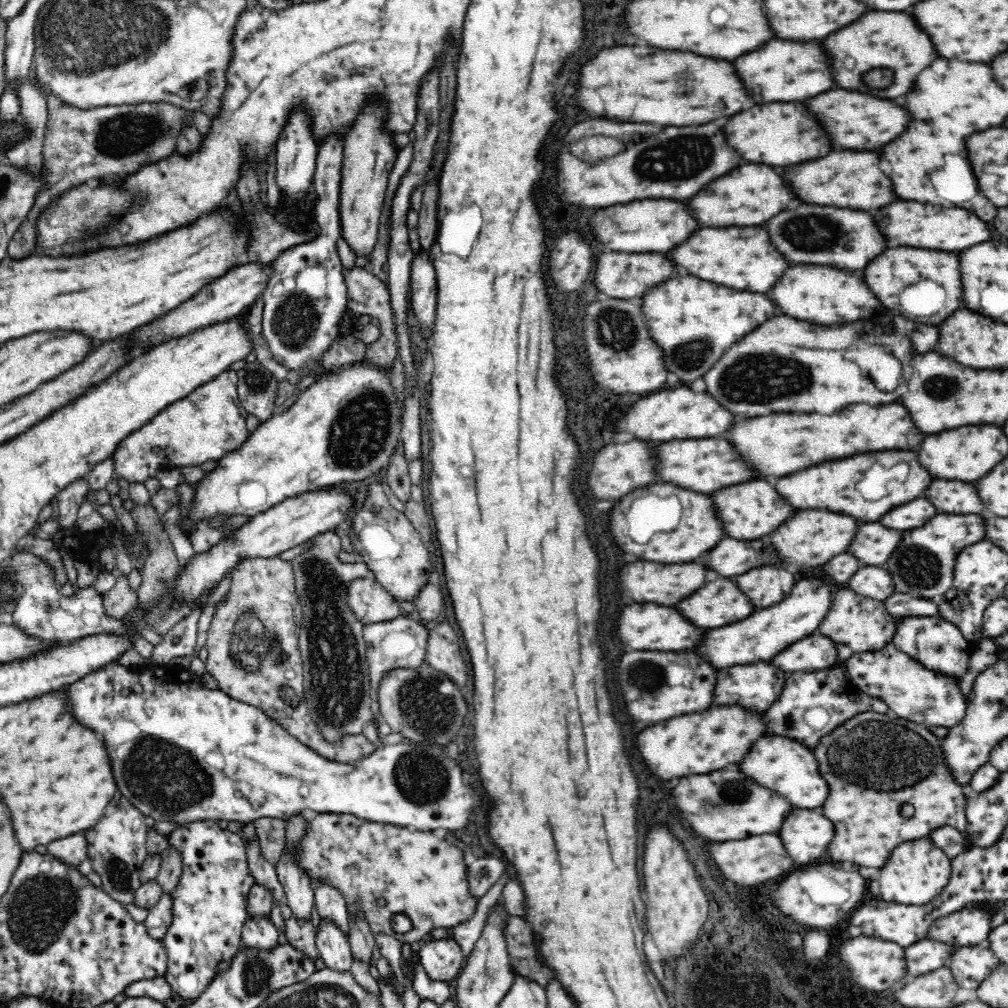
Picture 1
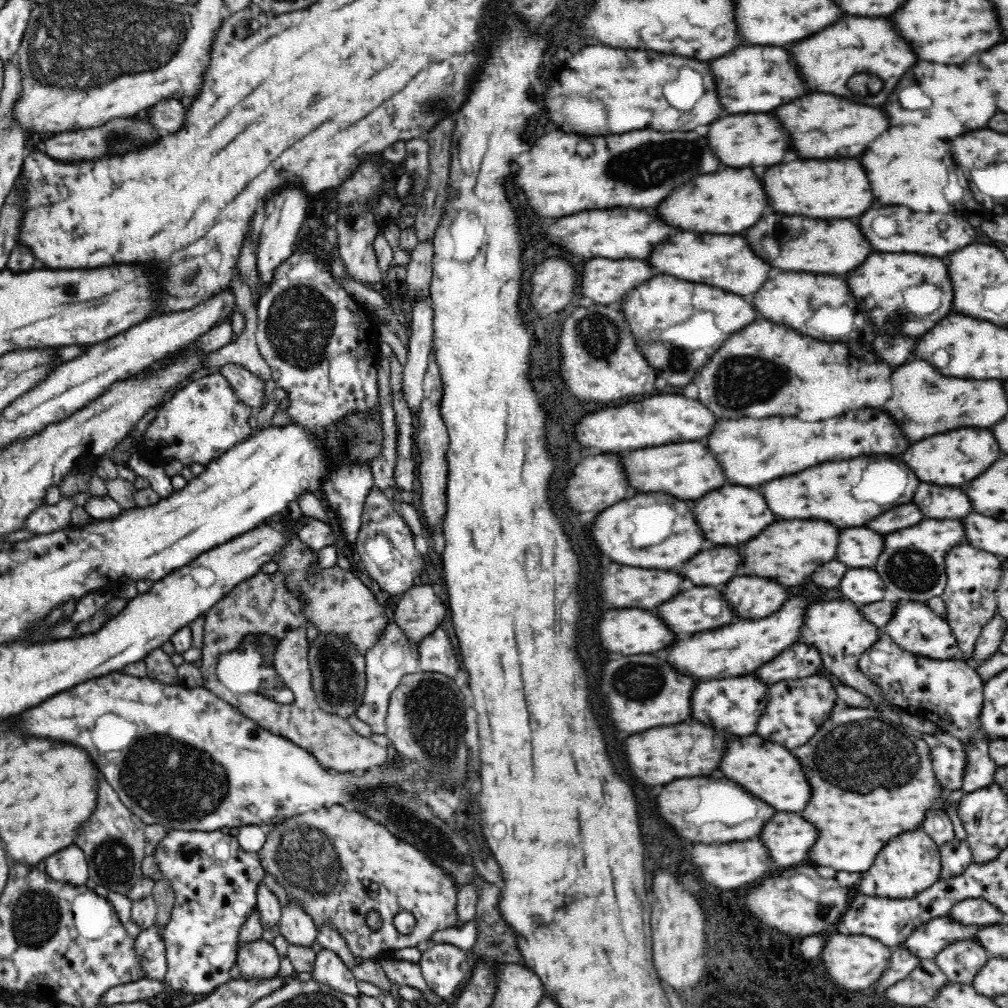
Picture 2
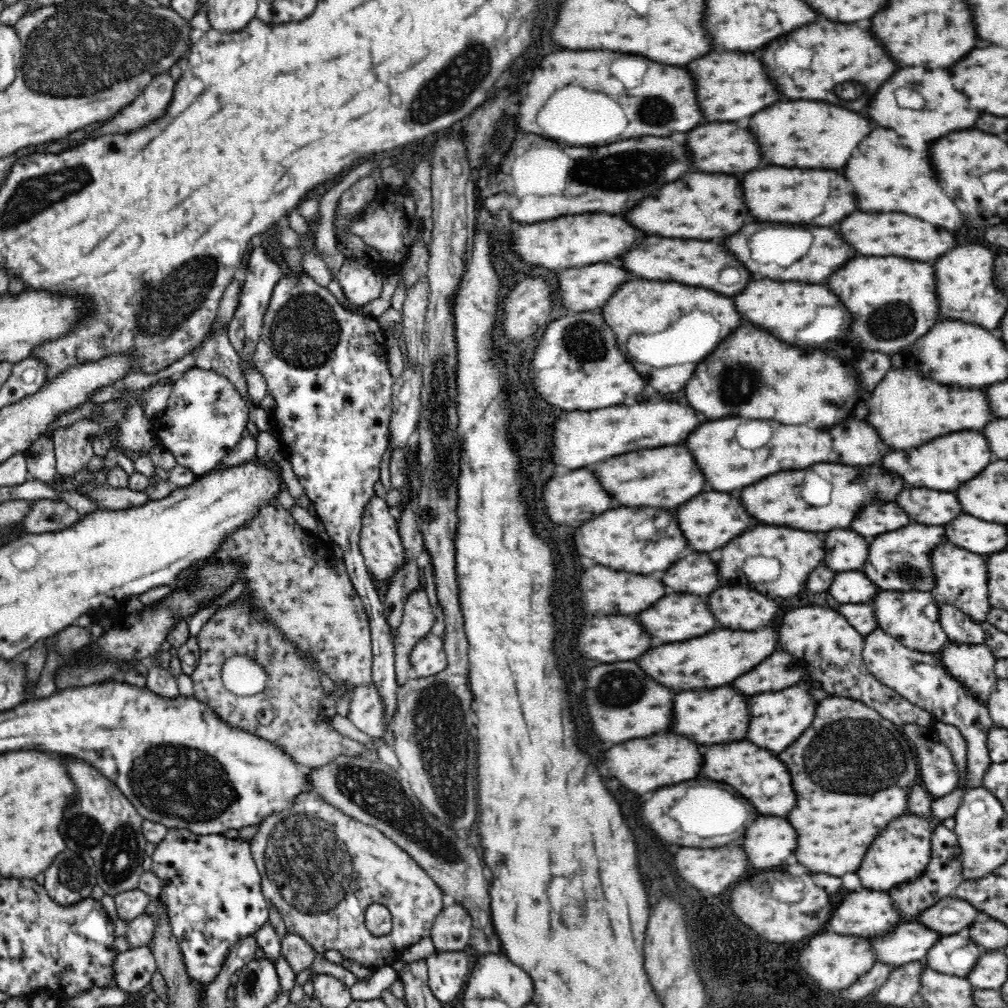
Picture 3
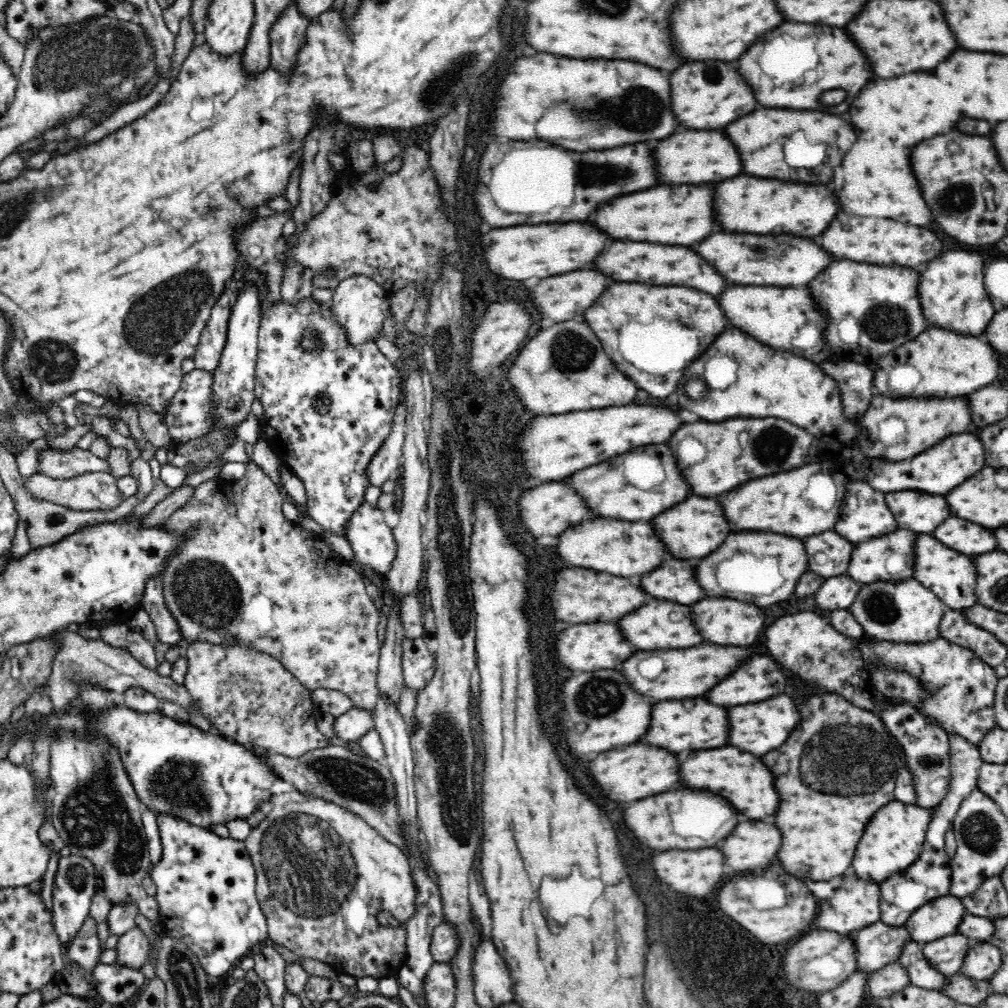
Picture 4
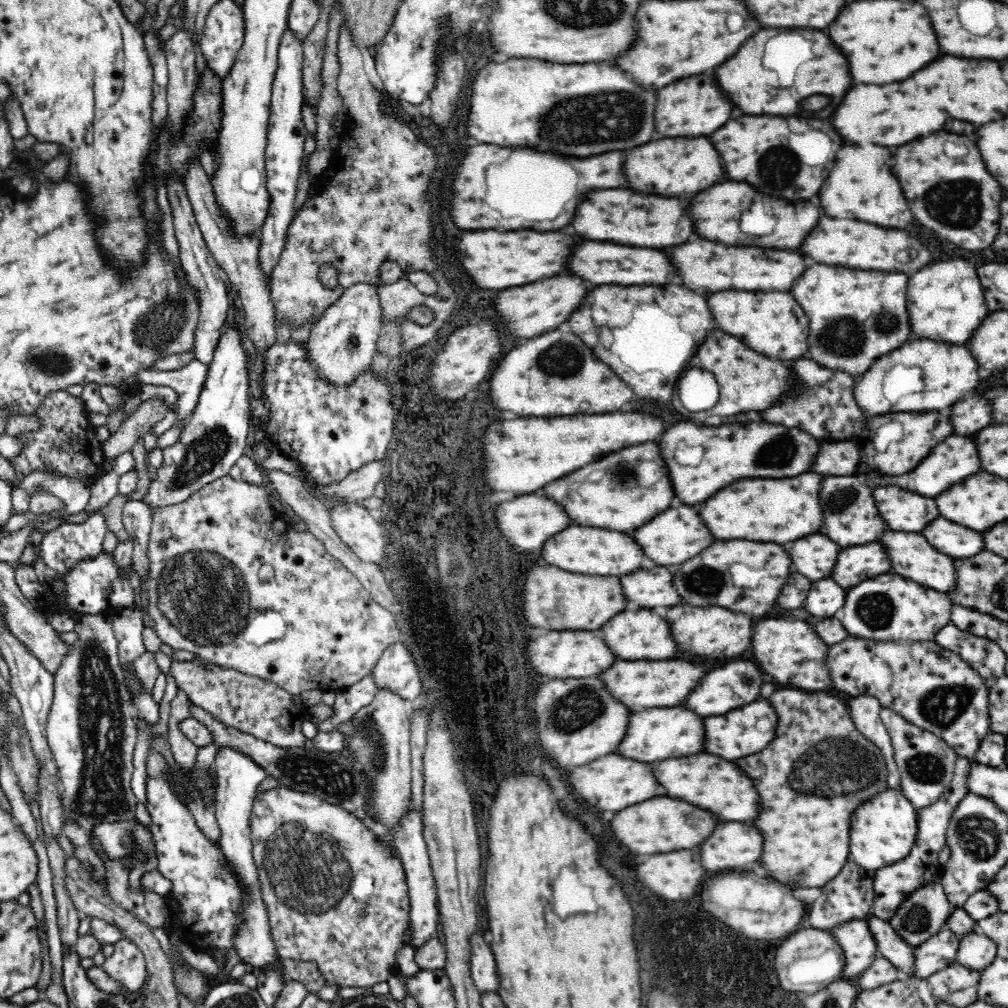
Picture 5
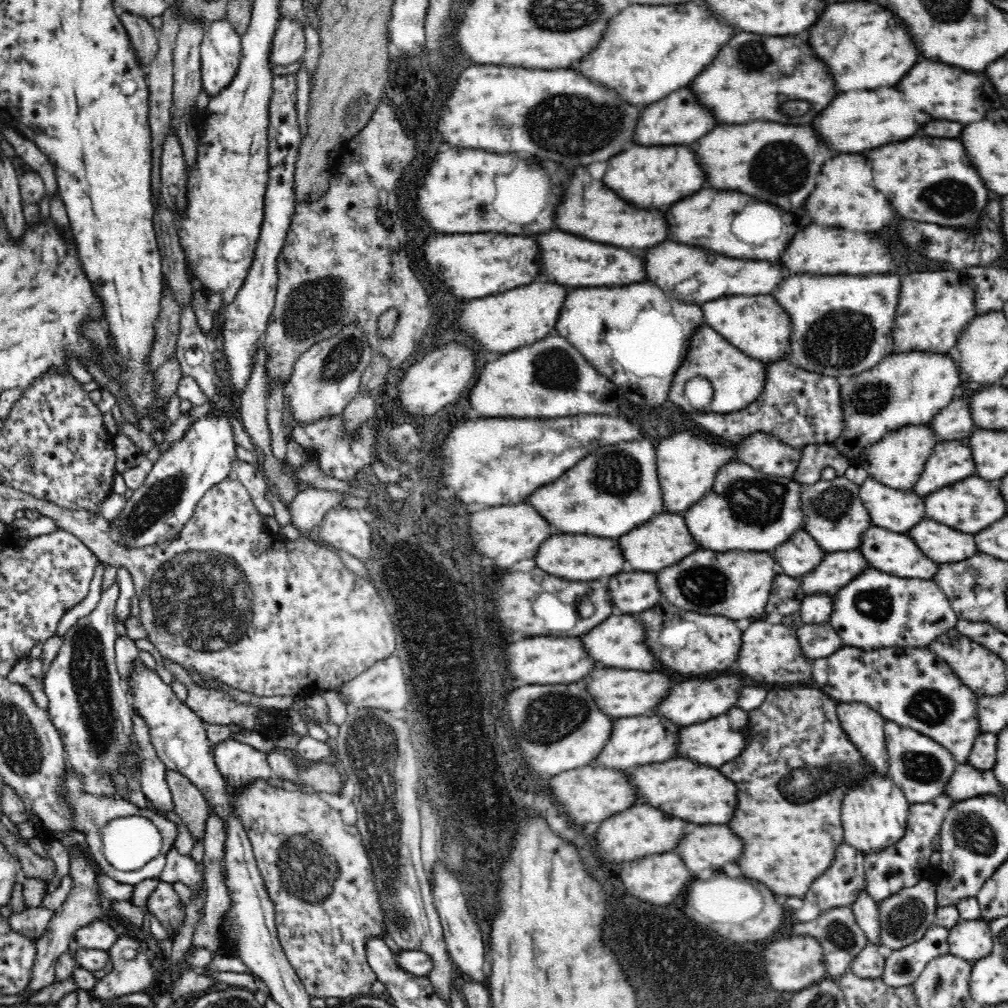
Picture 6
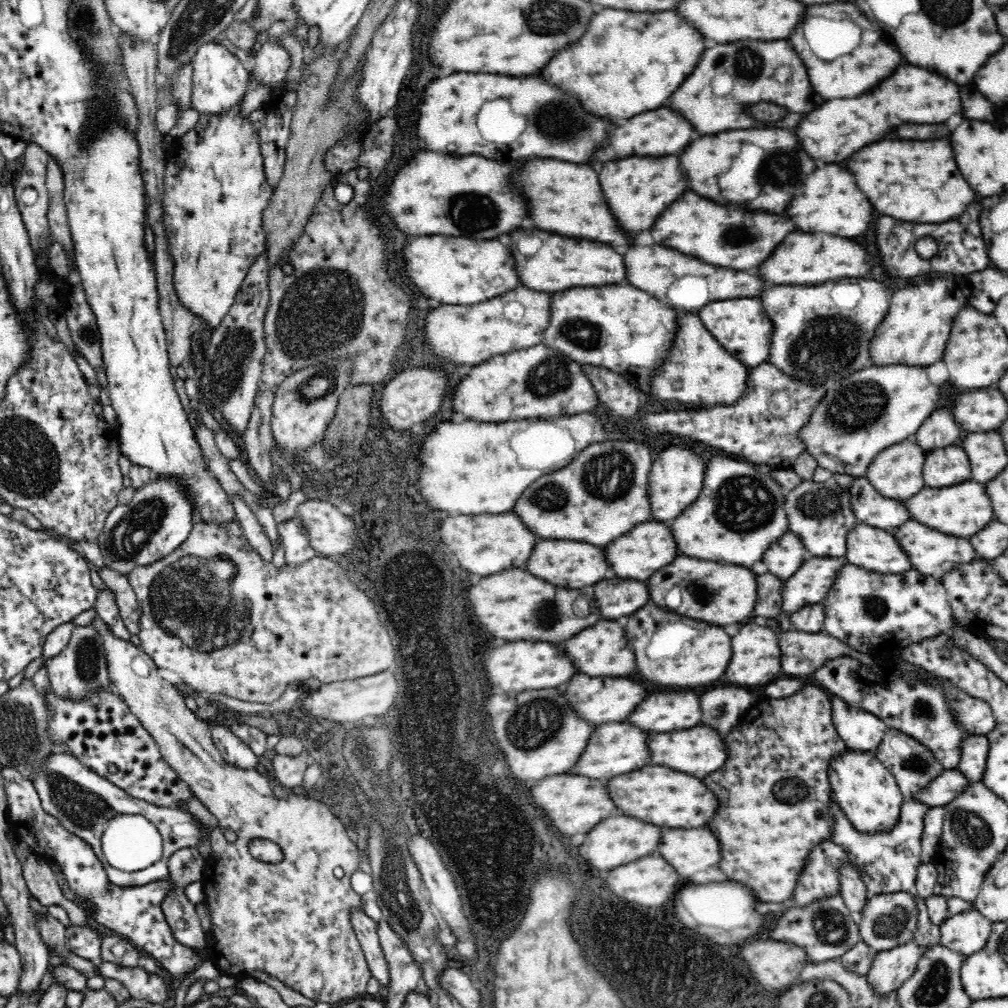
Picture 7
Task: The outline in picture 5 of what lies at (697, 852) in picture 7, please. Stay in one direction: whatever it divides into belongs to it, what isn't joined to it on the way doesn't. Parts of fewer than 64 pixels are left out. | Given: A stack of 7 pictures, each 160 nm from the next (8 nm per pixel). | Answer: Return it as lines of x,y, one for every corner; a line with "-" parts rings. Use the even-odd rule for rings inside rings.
722,822
714,828
714,832
700,844
698,854
700,862
708,872
727,872
726,868
736,868
742,864
756,862
762,852
762,836
754,826
748,826
744,822

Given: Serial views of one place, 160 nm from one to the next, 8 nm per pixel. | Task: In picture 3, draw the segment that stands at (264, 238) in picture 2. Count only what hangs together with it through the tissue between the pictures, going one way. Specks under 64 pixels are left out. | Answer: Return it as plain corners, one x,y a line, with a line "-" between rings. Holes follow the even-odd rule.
255,241
255,245
253,247
251,257
248,260
248,265
247,265
247,273
246,273
246,280
244,280
244,284
242,284
241,290
240,290
240,296
238,296
238,306
236,306
236,312
234,312
234,316
230,319
230,322
228,324
228,336
229,336
229,341
232,343
232,346
234,349
236,349
236,354
238,354
238,357
240,357
240,369
242,369
242,375
246,377
246,388
247,388
247,372
248,371
253,371
254,370
254,364
253,364
253,352
255,351
256,345
259,343
259,338
261,335
261,328
263,325
263,320
264,320
264,315
266,312
266,309
268,308
269,305
269,300
270,297
272,296
272,291
273,288
276,286
276,283
282,278
282,270
280,268
283,267
282,264
281,266
278,266
278,262
275,262
272,260
272,258
268,258
268,252
266,252
266,248
264,246
260,246
260,243

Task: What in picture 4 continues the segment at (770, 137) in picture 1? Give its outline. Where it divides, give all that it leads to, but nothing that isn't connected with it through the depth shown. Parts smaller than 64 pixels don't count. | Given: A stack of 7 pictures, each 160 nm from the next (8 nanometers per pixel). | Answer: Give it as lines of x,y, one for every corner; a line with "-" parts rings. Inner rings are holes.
686,130
674,136
668,136
658,142
654,154
654,164
658,180
664,184
704,184
704,182
722,182
724,176
738,176
742,172
740,156
730,140
718,130

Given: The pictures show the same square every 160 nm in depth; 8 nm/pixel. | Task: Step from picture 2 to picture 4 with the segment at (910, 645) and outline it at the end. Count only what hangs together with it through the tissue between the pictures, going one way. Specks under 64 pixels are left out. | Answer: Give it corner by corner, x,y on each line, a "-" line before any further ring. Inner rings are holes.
906,578
862,584
848,610
864,629
866,637
896,643
922,643
939,637
940,621
950,608
919,580

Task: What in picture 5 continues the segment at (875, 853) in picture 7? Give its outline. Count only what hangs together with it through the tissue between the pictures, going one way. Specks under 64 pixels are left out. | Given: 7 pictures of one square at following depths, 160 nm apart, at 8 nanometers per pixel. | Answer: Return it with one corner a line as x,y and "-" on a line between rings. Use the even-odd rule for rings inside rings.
958,757
952,782
944,789
944,792
938,797
936,802
916,810
916,838
912,844
912,850
908,856
904,856
902,860
882,866
878,870
874,870
872,876
874,903
872,914
876,915
878,919
888,921
904,903
904,900
915,892
921,886
926,886
934,876
940,875
942,867
938,865
938,852
944,848
946,844
946,830
948,822
952,818
952,812
960,801
968,794
968,787
966,787
966,772
970,768
970,764
974,761
964,757

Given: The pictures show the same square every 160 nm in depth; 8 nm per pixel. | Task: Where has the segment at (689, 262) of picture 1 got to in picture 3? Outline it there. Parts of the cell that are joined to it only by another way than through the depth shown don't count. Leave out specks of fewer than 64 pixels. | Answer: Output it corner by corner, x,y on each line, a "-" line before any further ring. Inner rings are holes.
650,238
648,244
638,244
630,252
624,252
622,264
630,274
638,274
640,278
646,280
666,280
666,282
682,282
688,286
700,286
700,288
710,288
716,292
722,292
726,296
738,294
748,282
750,282
750,272
738,264
738,260
726,252
720,244
714,242
704,242
704,240
668,240
668,238
-
724,268
738,268
740,270
740,284
722,284
720,274

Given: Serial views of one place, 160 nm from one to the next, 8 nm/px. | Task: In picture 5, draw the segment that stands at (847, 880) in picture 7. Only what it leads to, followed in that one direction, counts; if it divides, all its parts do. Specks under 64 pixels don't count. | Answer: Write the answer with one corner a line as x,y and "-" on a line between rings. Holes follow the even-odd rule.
869,913
869,916
864,920
867,922
873,938
875,938
876,949
878,949
881,956
892,962
893,966
901,971
903,975
914,973
914,953
912,953
912,948
908,943
904,943
900,936
896,935
889,922
878,919
872,913

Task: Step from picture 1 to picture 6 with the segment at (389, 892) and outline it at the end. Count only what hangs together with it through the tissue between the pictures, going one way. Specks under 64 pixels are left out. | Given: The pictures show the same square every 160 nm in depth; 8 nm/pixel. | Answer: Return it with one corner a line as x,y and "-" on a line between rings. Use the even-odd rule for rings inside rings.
140,658
132,660
132,668
123,686
130,697
132,714
146,723
150,743
166,768
181,772
200,790
210,809
216,813
216,818
222,821
226,836
230,817
236,817
242,823
252,844
260,877
274,906
275,926
282,951
306,992
311,998
324,999
369,996
377,977
367,964
367,941
369,937
382,938
383,933
387,933
387,926
384,925
379,893
372,883
372,863
359,830
345,824
340,817
341,811
320,799
316,792
277,788
262,778
248,780
239,786
230,785
216,766
214,744
208,740
206,723
188,705
180,702
170,683
148,668

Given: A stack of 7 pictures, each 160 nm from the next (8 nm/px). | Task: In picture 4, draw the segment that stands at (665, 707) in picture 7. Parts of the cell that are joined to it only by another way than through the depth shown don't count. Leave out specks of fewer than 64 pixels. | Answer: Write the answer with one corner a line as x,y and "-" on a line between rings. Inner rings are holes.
754,656
716,684
706,698
718,706
757,703
784,692
789,676
770,656

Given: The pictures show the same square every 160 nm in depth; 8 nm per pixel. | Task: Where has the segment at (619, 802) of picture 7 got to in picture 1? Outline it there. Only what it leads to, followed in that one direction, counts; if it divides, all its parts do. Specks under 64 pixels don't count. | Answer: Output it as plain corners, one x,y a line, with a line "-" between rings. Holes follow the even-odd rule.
763,735
764,738
754,740
752,752
738,762
740,772
752,776
758,784
764,784
772,792
784,796
794,808
818,808
824,804
828,796
828,786
820,778
818,763
814,759
811,748
783,736

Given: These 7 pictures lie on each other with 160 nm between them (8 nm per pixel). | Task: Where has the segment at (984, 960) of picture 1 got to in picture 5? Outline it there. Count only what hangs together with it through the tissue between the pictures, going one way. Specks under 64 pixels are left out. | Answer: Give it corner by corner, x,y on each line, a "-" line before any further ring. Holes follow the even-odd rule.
945,925
935,936
930,936
924,943
912,948
915,972
903,975
899,971
899,978
922,980
934,974
936,970
952,965
957,961
958,942
959,936

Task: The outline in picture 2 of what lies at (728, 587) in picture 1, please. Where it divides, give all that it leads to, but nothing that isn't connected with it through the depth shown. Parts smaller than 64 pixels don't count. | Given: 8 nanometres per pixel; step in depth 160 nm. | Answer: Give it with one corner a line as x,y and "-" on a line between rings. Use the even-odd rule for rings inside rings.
694,586
692,590
678,594
674,600
658,606
656,612
660,612
660,620
664,620
664,624
668,624
668,628
674,634
712,630
716,626
728,624
734,618
734,612
730,610
730,606
724,602
722,594
714,586
-
706,598
710,598
708,608
712,612
716,608
720,610
716,616
704,610

